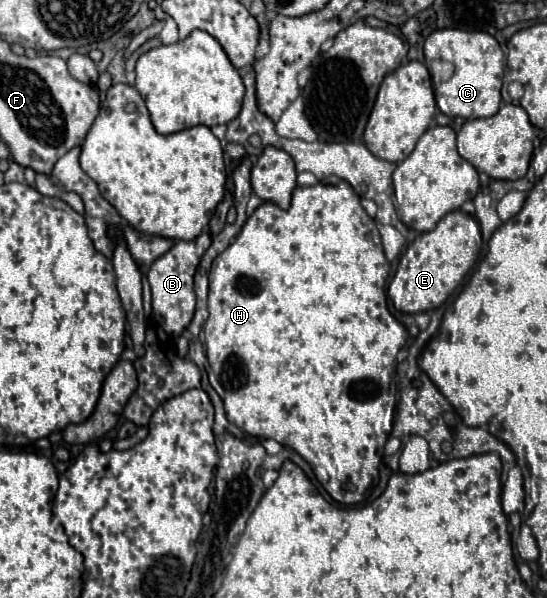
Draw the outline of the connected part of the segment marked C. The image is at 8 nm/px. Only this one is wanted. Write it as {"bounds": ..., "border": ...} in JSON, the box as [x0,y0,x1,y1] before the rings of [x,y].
{"bounds":[425,29,505,119],"border":[[[439,29],[425,41],[425,65],[433,61],[449,61],[455,67],[451,79],[435,83],[437,107],[449,117],[477,119],[491,117],[501,107],[501,77],[505,71],[505,55],[495,37],[483,31],[461,31],[461,29]]]}

